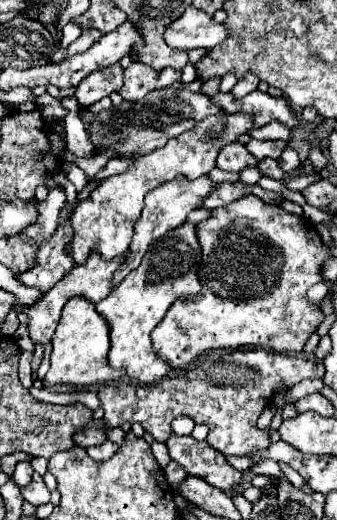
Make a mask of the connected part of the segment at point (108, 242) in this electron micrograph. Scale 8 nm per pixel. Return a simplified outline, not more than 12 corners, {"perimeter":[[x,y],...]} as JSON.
{"perimeter":[[217,114],[109,176],[71,216],[65,254],[123,256],[145,194],[215,168],[253,126]]}

